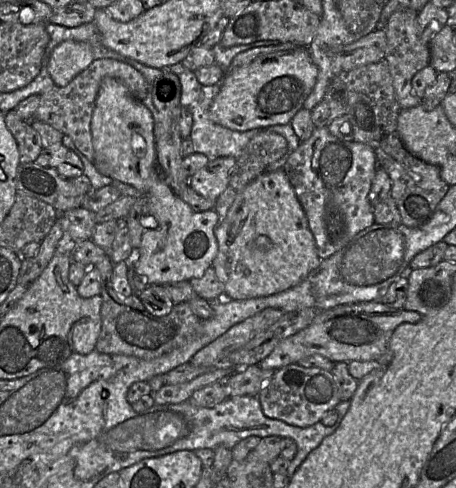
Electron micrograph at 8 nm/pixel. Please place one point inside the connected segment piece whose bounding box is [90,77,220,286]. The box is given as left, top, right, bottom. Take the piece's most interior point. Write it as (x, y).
(182, 247)

